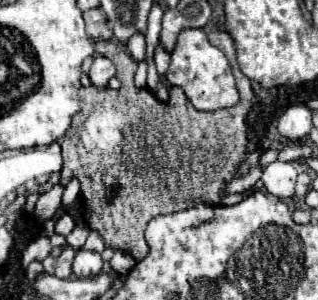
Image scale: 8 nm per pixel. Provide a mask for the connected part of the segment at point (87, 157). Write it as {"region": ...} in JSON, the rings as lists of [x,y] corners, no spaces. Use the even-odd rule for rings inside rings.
{"region":[[[210,32],[208,40],[224,50],[224,56],[228,58],[236,86],[240,92],[240,104],[226,110],[216,112],[200,112],[196,110],[190,100],[184,96],[182,88],[172,86],[170,88],[170,100],[164,104],[160,102],[148,88],[136,88],[132,78],[136,72],[138,62],[126,52],[122,44],[112,40],[98,40],[94,44],[96,54],[106,56],[116,66],[116,78],[120,80],[118,90],[98,90],[94,86],[80,88],[80,112],[72,118],[72,126],[68,128],[64,140],[62,140],[62,158],[64,166],[60,172],[60,186],[66,186],[72,178],[80,182],[80,208],[84,214],[86,224],[90,230],[96,230],[108,248],[122,250],[132,254],[136,260],[142,260],[148,254],[148,244],[144,240],[144,230],[148,222],[158,214],[174,214],[188,208],[194,208],[196,204],[222,204],[222,188],[228,180],[234,178],[234,172],[238,170],[248,144],[248,132],[246,132],[246,114],[252,106],[254,92],[250,88],[250,78],[246,78],[238,64],[236,64],[236,46],[228,32]],[[118,186],[118,192],[110,196],[110,188]]]}

